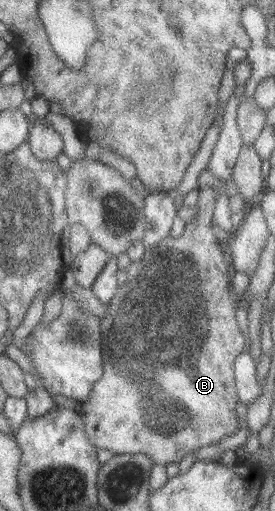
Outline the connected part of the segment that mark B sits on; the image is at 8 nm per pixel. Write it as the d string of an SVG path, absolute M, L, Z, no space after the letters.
M211 187L199 190L198 200L194 207L197 210L197 214L190 220L185 221L183 234L178 238L172 238L168 235L154 248L145 250L141 260L129 262L129 265L124 268L126 274L125 283L121 287L117 287L117 290L113 293L112 300L105 306L105 315L98 318L102 373L93 383L88 397L80 404L79 411L79 415L83 417L83 431L85 431L87 441L96 449L105 449L113 453L113 455L141 454L150 459L152 464L166 467L172 462L179 463L181 458L191 451L217 443L224 436L234 435L239 428L239 420L237 420L237 414L235 413L235 406L237 406L238 400L235 394L232 368L235 357L243 351L243 347L247 344L241 330L236 326L234 318L234 312L240 305L240 301L239 297L234 296L231 291L230 277L232 272L229 270L229 259L225 254L224 246L216 240L212 232L214 194L217 193Z

